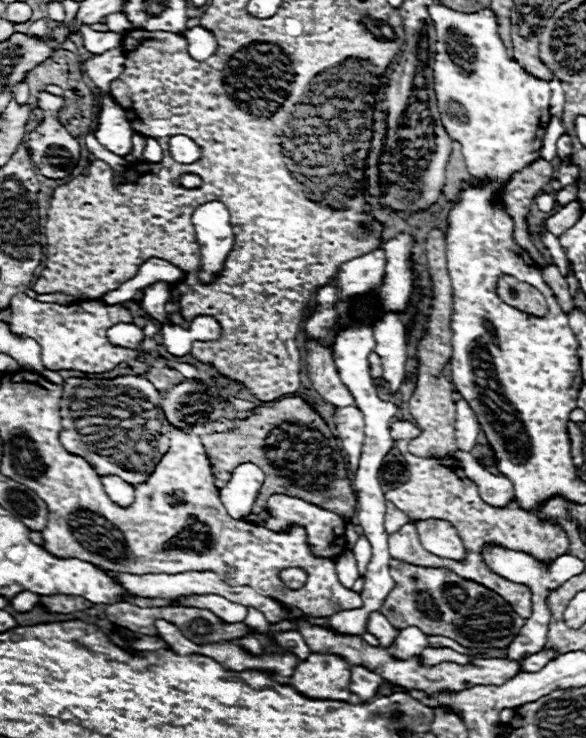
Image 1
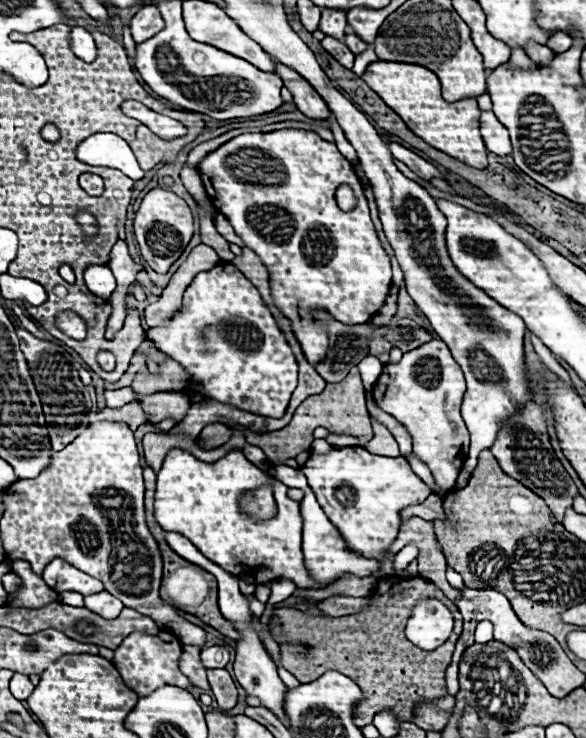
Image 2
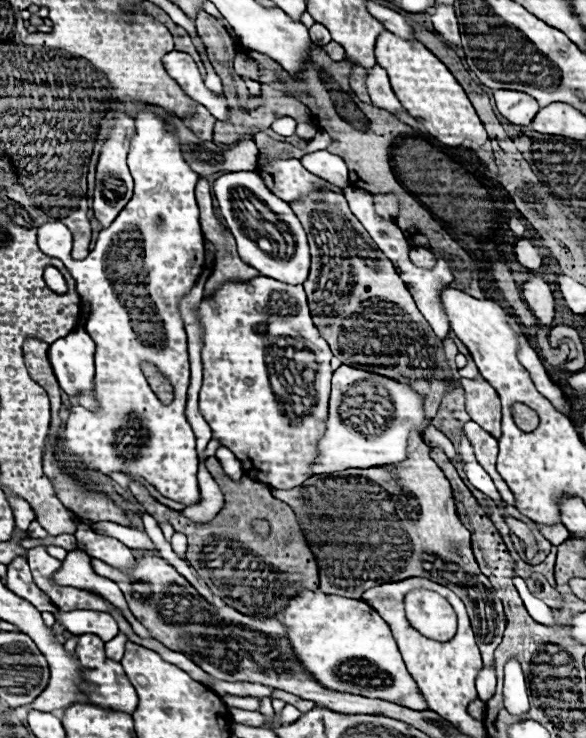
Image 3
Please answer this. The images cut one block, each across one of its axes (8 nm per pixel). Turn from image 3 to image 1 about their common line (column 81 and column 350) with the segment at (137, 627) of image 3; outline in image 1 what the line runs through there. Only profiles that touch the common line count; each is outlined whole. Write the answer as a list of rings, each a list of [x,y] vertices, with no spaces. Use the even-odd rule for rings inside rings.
[[[344,550],[344,554],[340,556],[340,560],[336,562],[336,572],[338,572],[338,580],[342,586],[352,588],[352,584],[358,580],[358,568],[356,568],[356,558],[352,554],[352,550]]]

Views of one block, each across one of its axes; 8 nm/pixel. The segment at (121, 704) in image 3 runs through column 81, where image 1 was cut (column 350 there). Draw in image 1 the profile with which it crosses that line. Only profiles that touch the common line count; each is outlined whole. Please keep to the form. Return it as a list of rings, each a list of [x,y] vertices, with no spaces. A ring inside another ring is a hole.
[[[352,666],[352,682],[350,682],[350,690],[354,694],[360,696],[362,702],[366,700],[372,700],[374,694],[376,694],[376,688],[380,686],[382,678],[368,670],[368,668],[362,668],[362,666]]]

